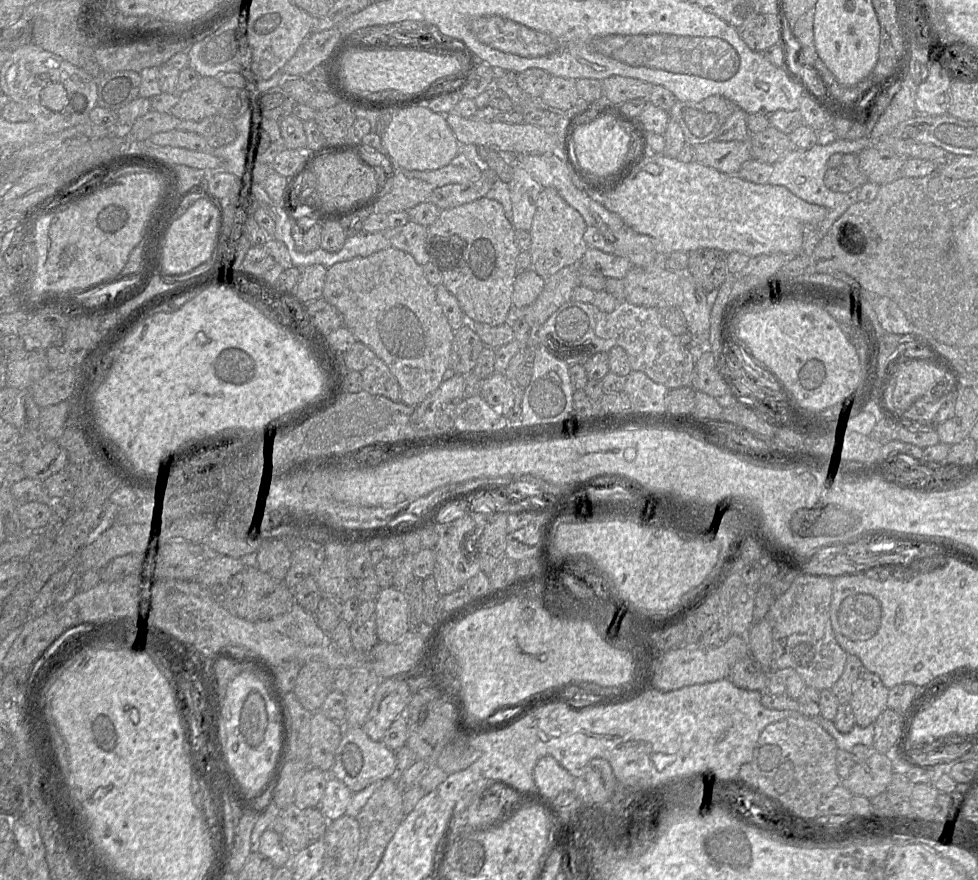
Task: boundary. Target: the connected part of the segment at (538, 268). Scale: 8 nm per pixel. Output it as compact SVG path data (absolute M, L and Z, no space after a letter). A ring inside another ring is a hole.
M543 188L536 202L536 211L533 216L531 229L531 269L542 278L556 274L568 266L577 266L588 246L584 241L587 225L582 215L570 206L554 188Z

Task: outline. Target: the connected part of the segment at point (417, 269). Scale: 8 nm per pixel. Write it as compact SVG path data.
M389 247L363 258L353 258L347 262L337 263L327 270L322 298L336 308L342 318L342 324L354 334L356 340L366 345L375 353L376 357L379 357L383 363L388 366L399 383L401 402L405 402L409 405L420 404L439 387L442 382L443 373L449 368L449 357L452 349L454 331L444 314L442 307L437 301L436 287L427 281L423 267L420 266L420 264L418 265L410 254L397 248Z

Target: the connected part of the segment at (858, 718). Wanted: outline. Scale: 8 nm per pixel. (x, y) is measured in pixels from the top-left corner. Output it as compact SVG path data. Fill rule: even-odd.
M864 671L855 682L849 706L852 709L855 724L867 727L874 724L878 716L887 708L887 689L880 678L869 671Z

